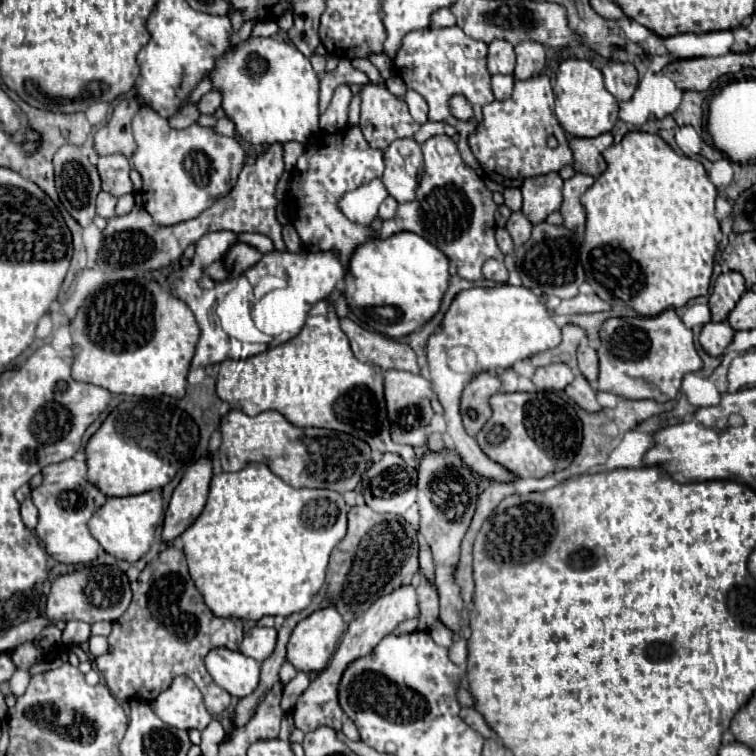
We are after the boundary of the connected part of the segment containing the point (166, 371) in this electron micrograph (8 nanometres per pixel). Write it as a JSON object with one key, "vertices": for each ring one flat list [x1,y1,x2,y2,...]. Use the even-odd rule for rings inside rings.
{"vertices":[[137,277,101,285,79,307,71,323,71,335,75,349,73,379,111,391,111,401,105,411,113,410,123,397,128,396,159,398,161,395,169,395,177,399,185,397,187,373,191,367,195,345,199,341,199,327,191,309,167,289,163,289,157,281]]}

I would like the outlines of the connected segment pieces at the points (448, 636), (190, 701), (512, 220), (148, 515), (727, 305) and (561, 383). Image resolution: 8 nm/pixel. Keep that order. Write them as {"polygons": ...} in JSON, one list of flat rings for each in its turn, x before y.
{"polygons":[[[437,619,437,621,429,627,429,633,431,633,431,637,433,637,435,643,439,643,439,645,443,645,443,647,451,647,451,643,453,643,453,631,447,629,447,625,443,625,441,619]],[[175,677,173,685,163,691,153,703,155,715,177,729,199,729,203,731,213,719,203,705,203,697,189,677]],[[517,211,517,213,513,213,513,215,509,217,509,221,507,221,507,231,509,231,509,235,513,237,515,247,523,245,523,243,531,237,531,227,533,227,533,225,527,221,527,217,525,217,521,211]],[[159,489,129,497,109,497,105,505,99,511,95,511,93,517,89,519,89,531,109,555,135,563,149,551,161,515,163,515,163,497]],[[727,271,721,273,715,281,713,293,709,297,709,307,711,307,711,321,719,323,727,319,727,315,733,311,737,305,741,293,745,293,745,281,743,275,737,271]],[[553,363,547,367,539,367,533,375,533,383,539,389,553,389,553,391,561,391,565,389,569,383,573,381,573,373,567,365,563,363]]]}

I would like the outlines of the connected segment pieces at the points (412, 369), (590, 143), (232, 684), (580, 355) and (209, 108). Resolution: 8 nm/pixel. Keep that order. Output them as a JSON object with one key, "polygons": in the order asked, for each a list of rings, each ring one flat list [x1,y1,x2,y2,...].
{"polygons":[[[341,319,341,329,349,337,351,347,355,349,359,361,381,367,383,371,403,369,409,373,419,373,417,355,409,345,399,343,381,333,367,331,353,323,351,319]],[[603,133,599,137,571,137,569,147,573,151,573,169,577,173,585,173,591,177,599,177,605,171,605,159,603,151,613,143,611,133]],[[215,647,207,653,205,667,213,681,237,699,253,693,259,683,259,663,241,651]],[[583,341,579,345,579,349,577,349,577,361,579,361,579,371,585,375,585,379,589,383,595,383,597,375,599,375,599,359,597,359,595,349,591,349,587,345,587,341]],[[209,91,209,93,205,93,205,95,199,99,197,109,199,109,201,113,205,113,205,115,213,115,219,105,221,105,221,95,219,95,219,91,217,91,217,93,215,93,215,91]]]}

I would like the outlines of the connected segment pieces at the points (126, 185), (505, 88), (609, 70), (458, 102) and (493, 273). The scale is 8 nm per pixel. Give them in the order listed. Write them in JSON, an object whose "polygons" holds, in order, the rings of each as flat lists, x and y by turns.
{"polygons":[[[123,155,99,157,97,169,99,169,99,175,101,175,103,191,111,193,113,197,137,193,137,189,133,187,131,179,129,179,129,161]],[[493,75,491,77,491,89,497,101,505,101,513,93,513,83,515,79,511,75]],[[609,61,601,69,605,77,605,87,607,91,617,99,617,101,629,101,631,95,637,89,639,77,637,69,631,63,621,63,621,61]],[[451,97,451,113,453,117,459,117,463,121,473,117,473,109,465,97]],[[487,259,483,265,483,275,485,275,485,279,491,279,495,283,507,283,507,269,505,269,503,261]]]}

